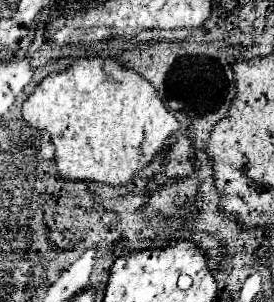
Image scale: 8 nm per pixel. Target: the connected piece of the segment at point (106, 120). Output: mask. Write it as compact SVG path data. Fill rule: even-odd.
M79 59L67 71L49 75L23 103L23 119L27 125L49 133L55 145L59 179L93 181L111 187L131 183L133 175L149 165L163 151L165 141L179 129L179 121L165 109L157 91L115 59Z

